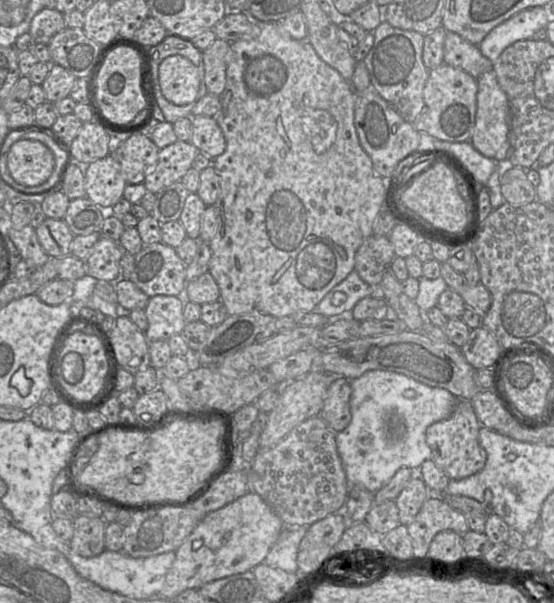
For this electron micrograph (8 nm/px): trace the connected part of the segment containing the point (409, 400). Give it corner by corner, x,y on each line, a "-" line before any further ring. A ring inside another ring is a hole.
375,369
375,370
366,371
360,377
353,379
352,395
350,399
352,420
350,424
343,431
336,434
337,449
342,459
348,481
348,493
350,487
355,487
355,486
363,486
365,489
369,490
370,492
376,493
393,478
393,476
399,469
411,468
413,470
418,470
426,460
432,459
432,451
426,439
427,428
433,423
442,421
450,417
458,402
459,399
446,389
428,386
405,374
397,373
393,371

